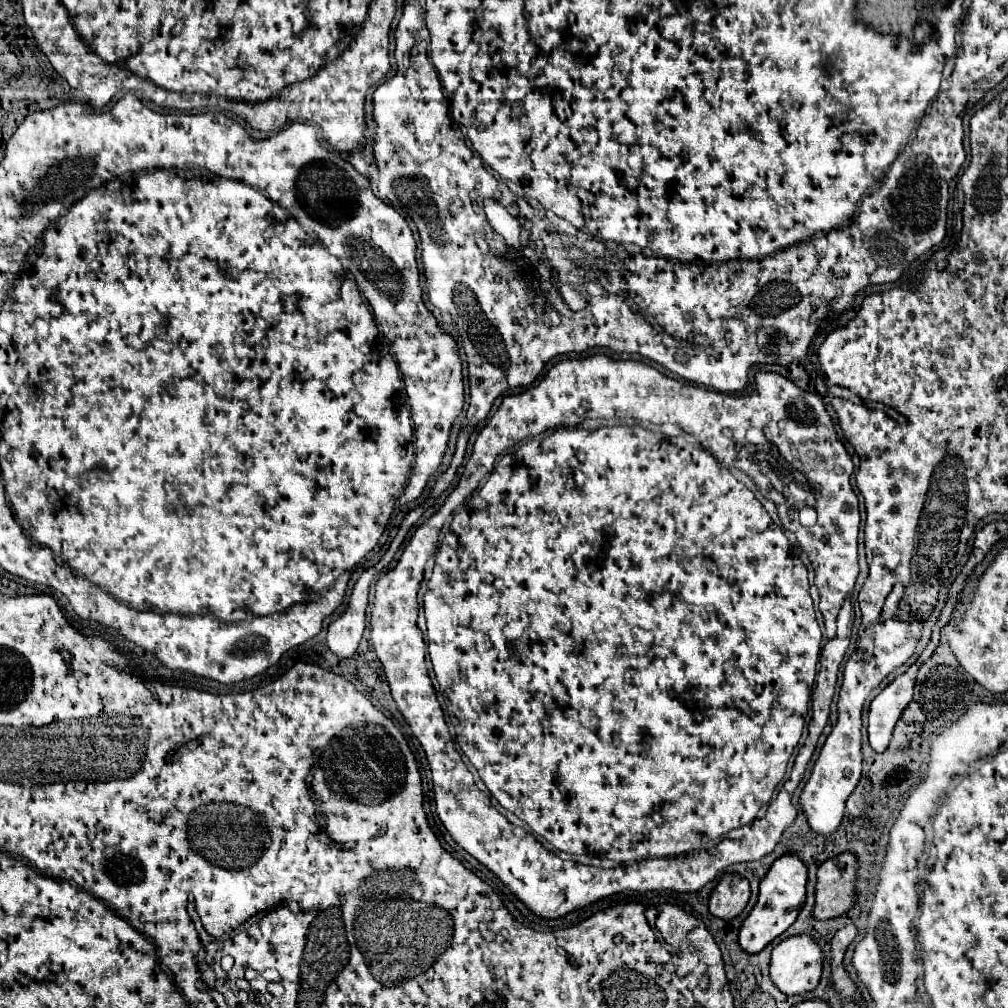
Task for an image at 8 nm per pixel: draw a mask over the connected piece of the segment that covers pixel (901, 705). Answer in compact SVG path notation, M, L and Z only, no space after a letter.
M944 611L942 613L942 617L938 619L938 623L936 623L936 627L934 627L934 635L932 635L932 641L928 643L928 647L924 649L924 653L918 657L918 661L904 673L904 675L898 675L880 695L876 695L876 699L872 701L872 705L870 705L870 713L868 713L868 719L870 719L870 725L868 725L868 737L870 737L870 745L872 745L872 749L874 751L878 751L878 753L882 753L882 751L886 751L886 747L888 747L888 743L890 743L890 737L892 737L892 731L894 731L894 725L896 725L896 721L900 719L900 715L902 715L902 711L906 709L906 705L912 701L912 695L914 695L914 681L916 681L916 673L918 673L918 669L932 657L932 653L936 651L936 647L938 647L938 643L940 643L940 631L944 629L944 625L948 623L948 619L950 619L950 613L952 611Z

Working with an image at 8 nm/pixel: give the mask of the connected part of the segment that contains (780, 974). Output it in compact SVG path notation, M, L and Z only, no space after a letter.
M792 935L772 951L770 977L786 995L812 991L822 975L824 953L812 935Z

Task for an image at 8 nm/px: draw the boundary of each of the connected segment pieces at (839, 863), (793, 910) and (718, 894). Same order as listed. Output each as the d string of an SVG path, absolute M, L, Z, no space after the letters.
M852 853L836 855L818 869L814 917L820 921L844 915L856 903L856 869L858 859Z
M786 853L772 863L770 871L760 883L758 901L740 927L740 945L744 951L760 953L768 943L772 943L796 921L802 903L806 899L806 883L808 883L808 869L806 863L796 853Z
M726 873L710 895L710 913L724 921L734 919L744 911L750 899L750 883L738 873Z

